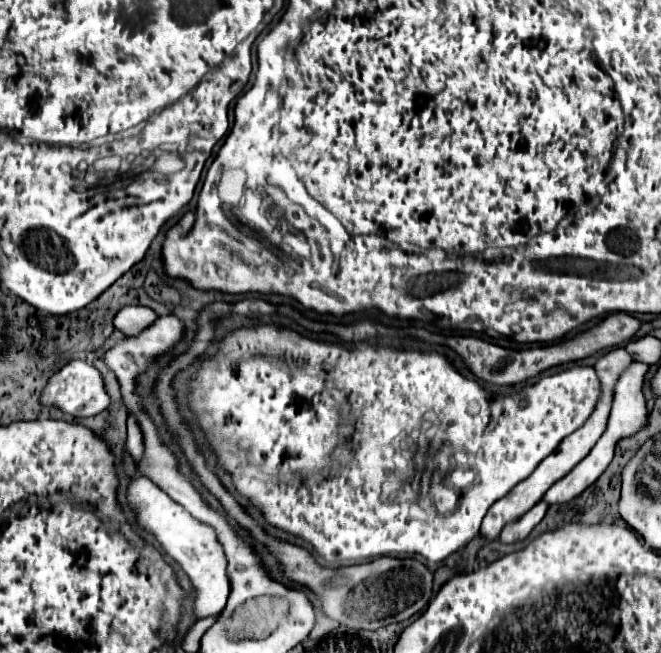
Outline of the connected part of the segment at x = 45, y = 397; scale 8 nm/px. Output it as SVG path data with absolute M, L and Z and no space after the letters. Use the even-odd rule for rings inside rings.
M72 360L72 362L66 364L66 368L60 368L48 380L48 384L44 386L44 390L40 394L40 404L56 406L58 410L62 410L66 414L72 414L76 418L88 418L88 416L100 414L110 404L110 398L104 390L100 372L94 366L86 364L84 360Z

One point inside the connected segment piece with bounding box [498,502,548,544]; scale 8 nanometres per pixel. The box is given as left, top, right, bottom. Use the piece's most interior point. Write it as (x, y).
(520, 529)

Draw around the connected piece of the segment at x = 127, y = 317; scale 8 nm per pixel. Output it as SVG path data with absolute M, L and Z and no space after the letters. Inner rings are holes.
M124 306L114 316L114 326L122 334L138 334L142 328L148 328L158 316L148 306Z

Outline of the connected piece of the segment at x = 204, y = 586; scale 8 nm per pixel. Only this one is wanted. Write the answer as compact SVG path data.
M144 476L134 478L128 484L126 496L128 496L128 506L136 514L138 526L150 532L160 544L160 548L164 550L164 554L176 560L180 568L186 572L186 576L190 578L190 584L194 590L192 612L196 620L220 614L220 610L226 606L230 584L226 576L226 558L220 542L216 540L214 530L208 524L202 524L196 518L192 518L180 504L170 500L156 484L152 484Z

